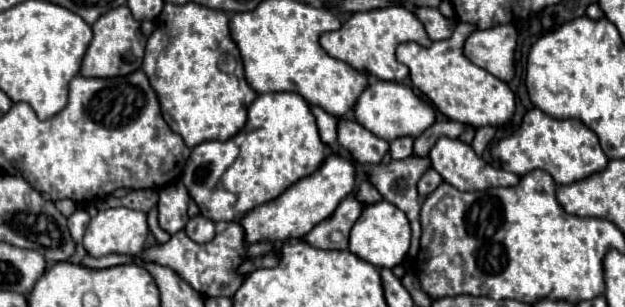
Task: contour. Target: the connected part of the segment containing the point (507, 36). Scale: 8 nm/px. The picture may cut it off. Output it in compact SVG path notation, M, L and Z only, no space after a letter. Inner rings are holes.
M500 24L488 30L476 30L464 42L464 56L496 78L510 80L514 76L516 38L518 32L514 24Z

